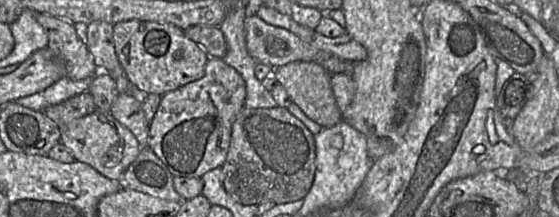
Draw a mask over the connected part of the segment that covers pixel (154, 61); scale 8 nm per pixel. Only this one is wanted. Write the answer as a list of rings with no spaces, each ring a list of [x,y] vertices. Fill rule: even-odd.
[[[140,20],[119,22],[113,25],[113,40],[118,61],[133,88],[132,94],[162,96],[205,74],[208,54],[173,24]]]

